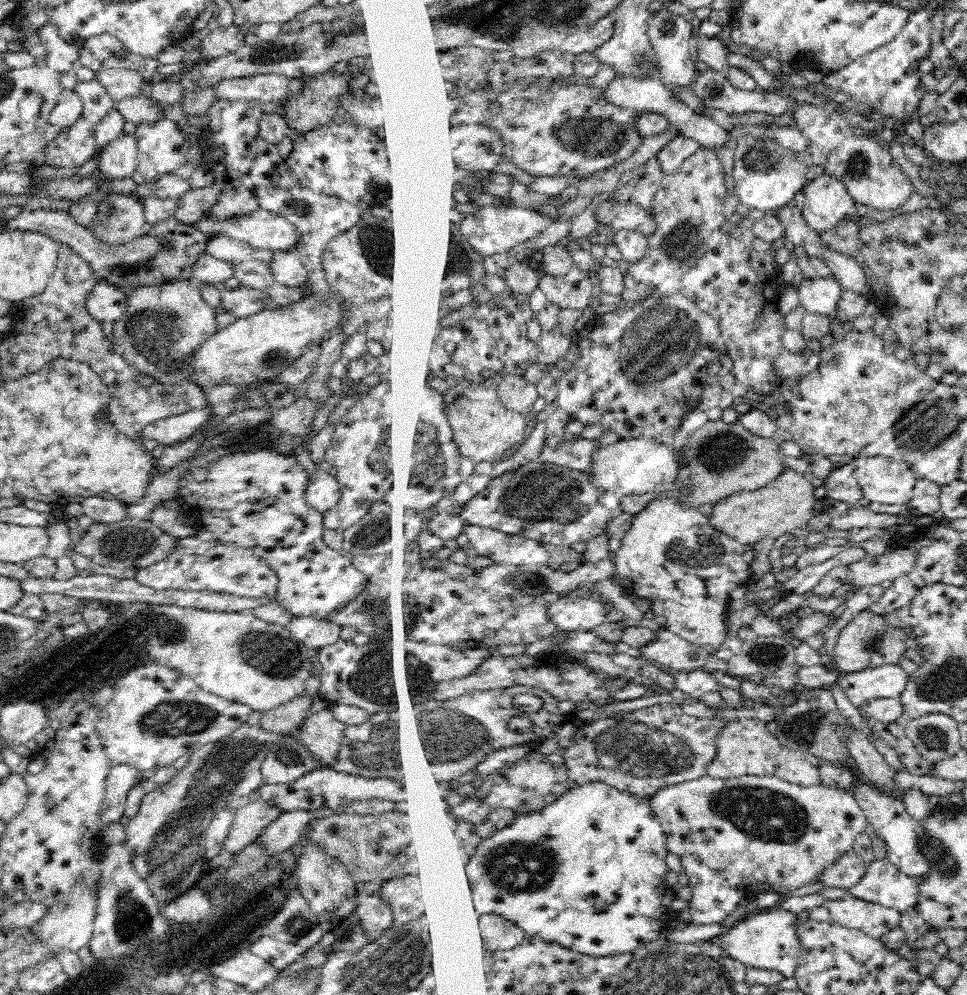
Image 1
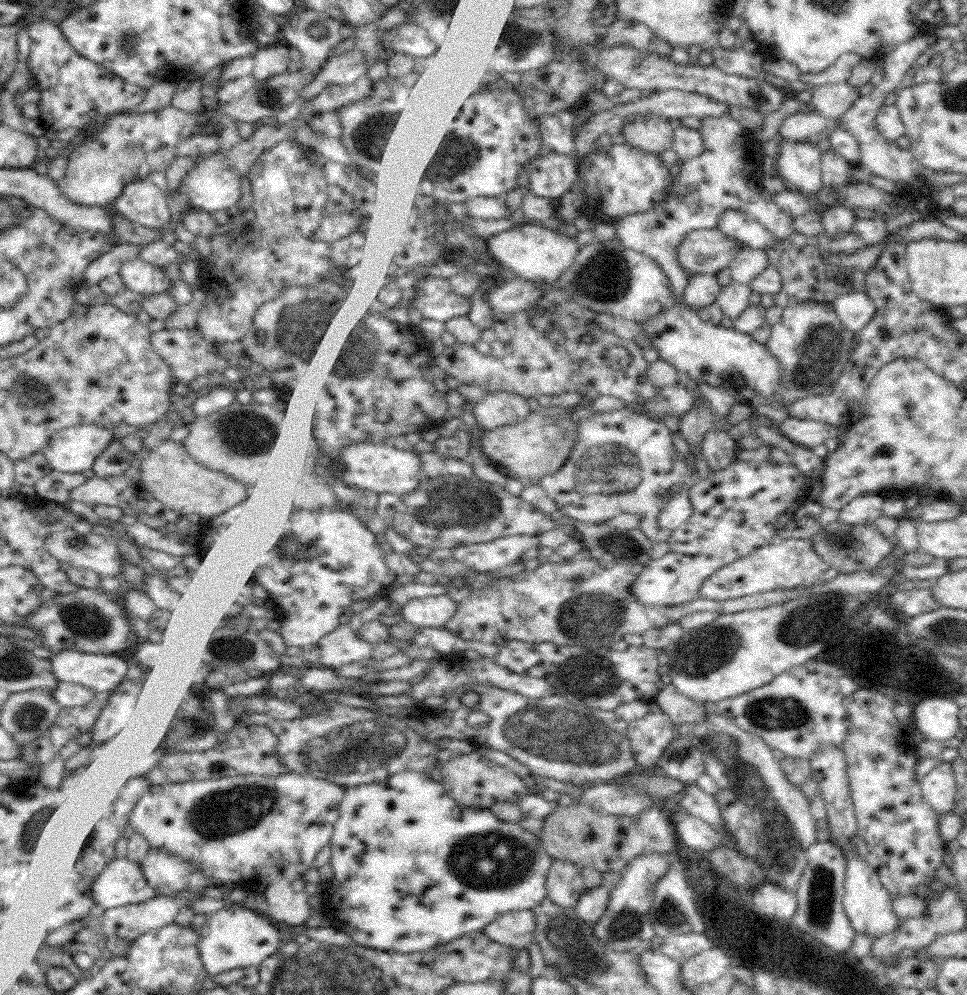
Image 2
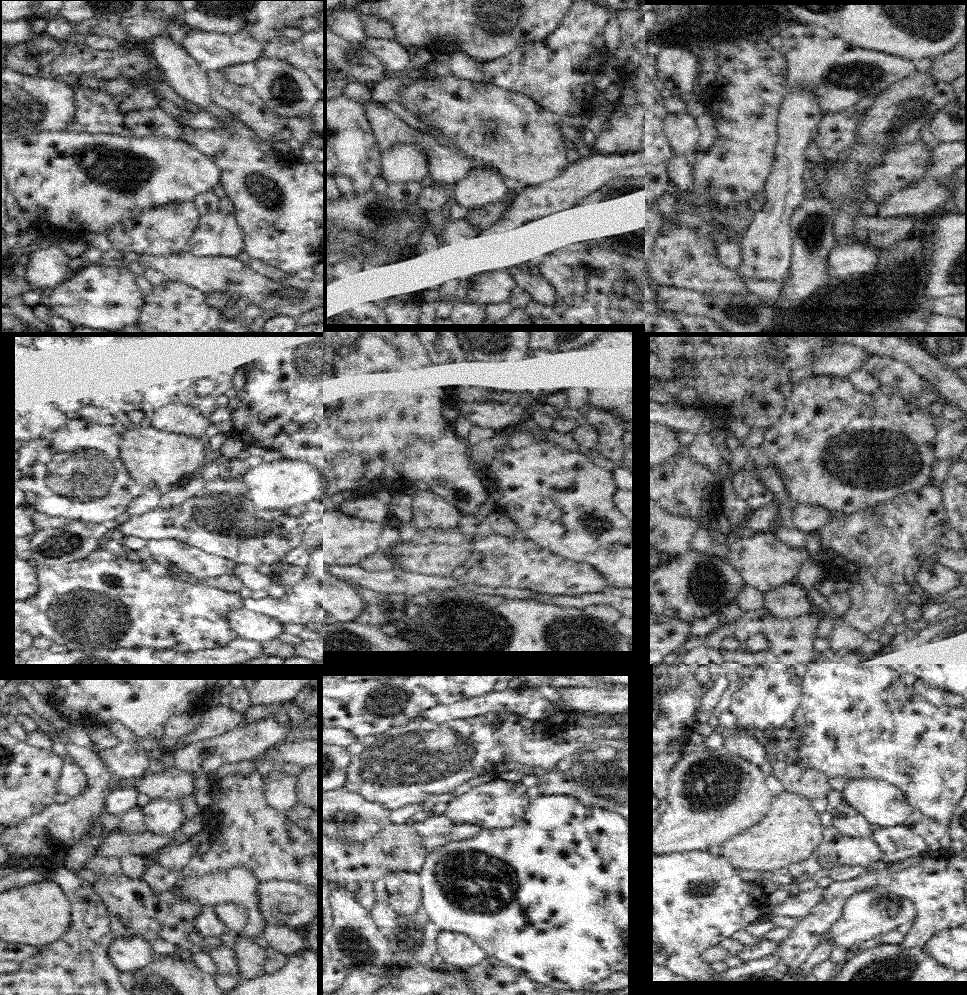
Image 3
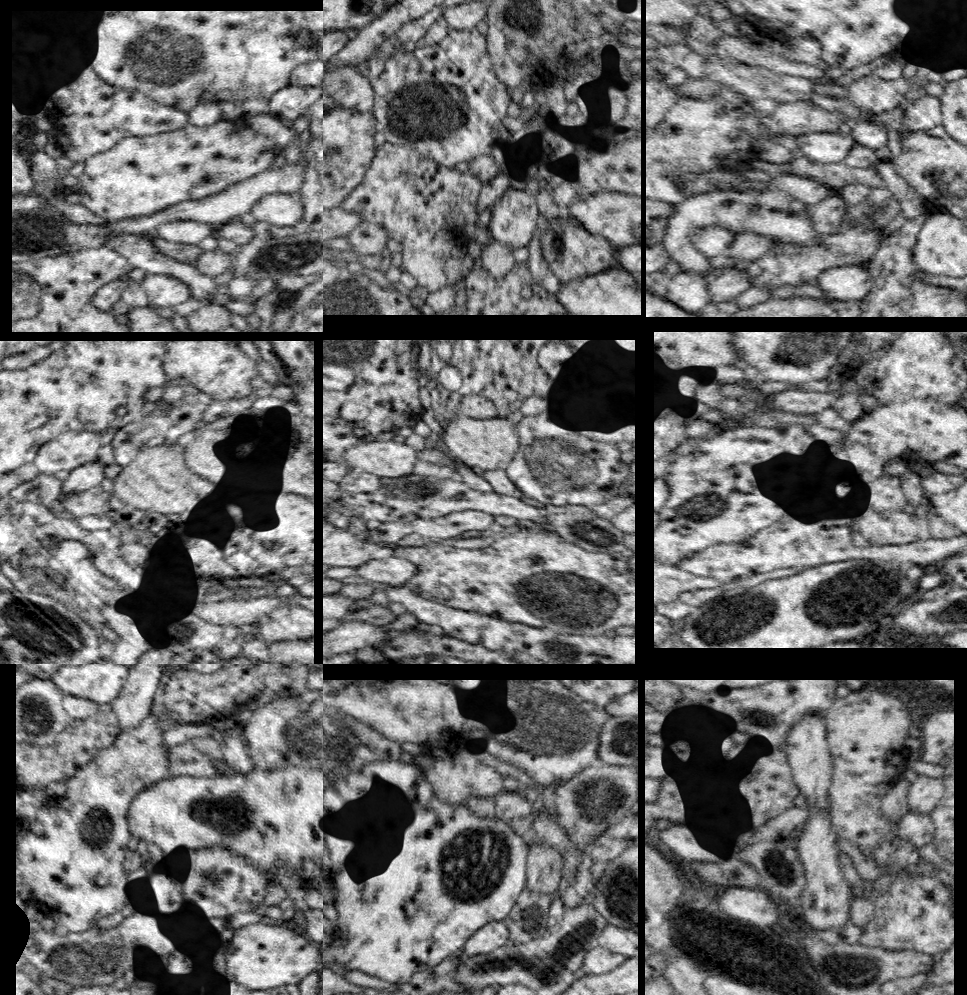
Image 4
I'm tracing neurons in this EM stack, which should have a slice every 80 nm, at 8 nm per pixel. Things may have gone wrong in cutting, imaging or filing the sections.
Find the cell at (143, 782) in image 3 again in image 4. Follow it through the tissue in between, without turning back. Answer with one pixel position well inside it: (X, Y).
(675, 161)

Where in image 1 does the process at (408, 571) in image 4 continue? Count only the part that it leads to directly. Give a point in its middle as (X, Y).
(578, 614)

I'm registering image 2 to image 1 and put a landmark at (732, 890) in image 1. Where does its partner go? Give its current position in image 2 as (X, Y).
(268, 888)

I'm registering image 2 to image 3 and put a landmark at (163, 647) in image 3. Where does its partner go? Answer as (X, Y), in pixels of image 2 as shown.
(523, 641)

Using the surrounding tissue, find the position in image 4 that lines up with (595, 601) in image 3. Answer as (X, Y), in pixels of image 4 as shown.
(710, 585)

